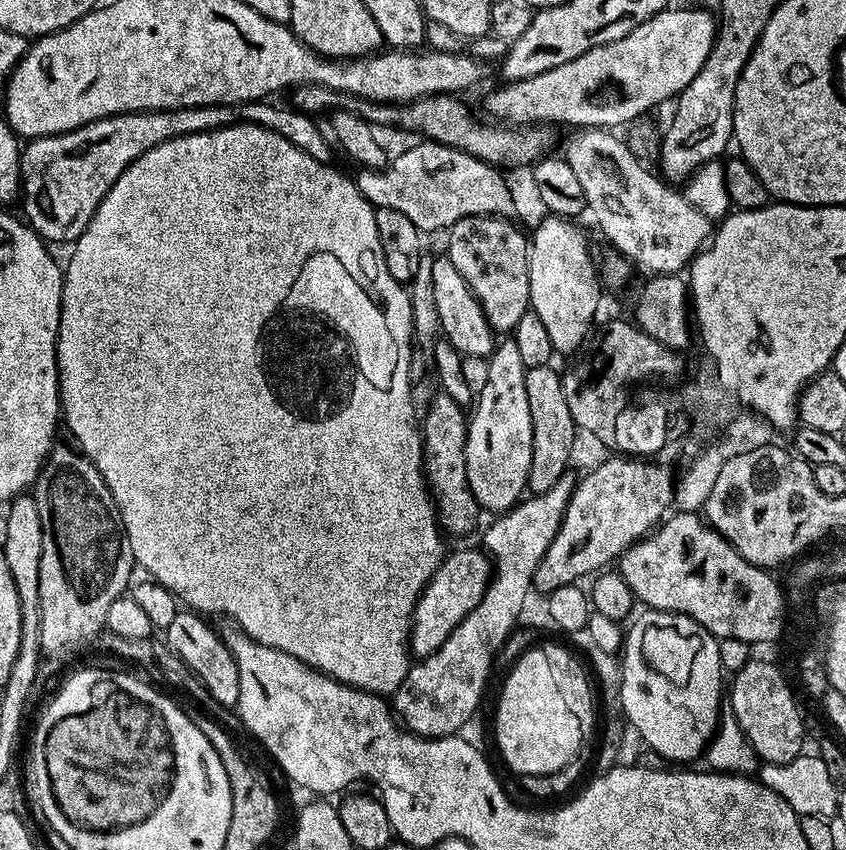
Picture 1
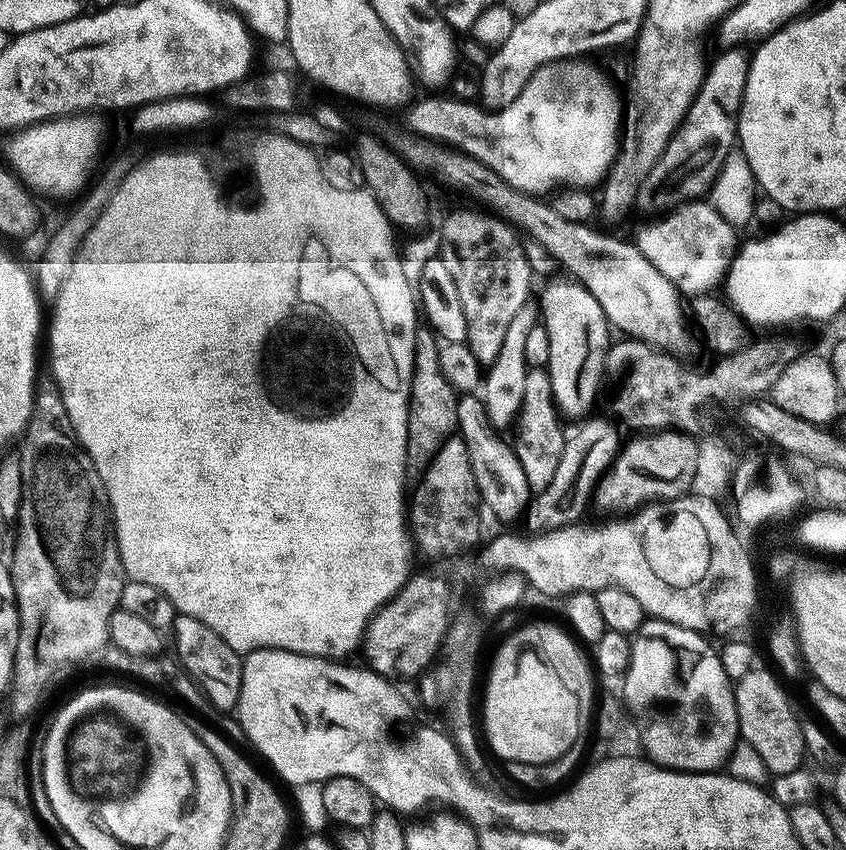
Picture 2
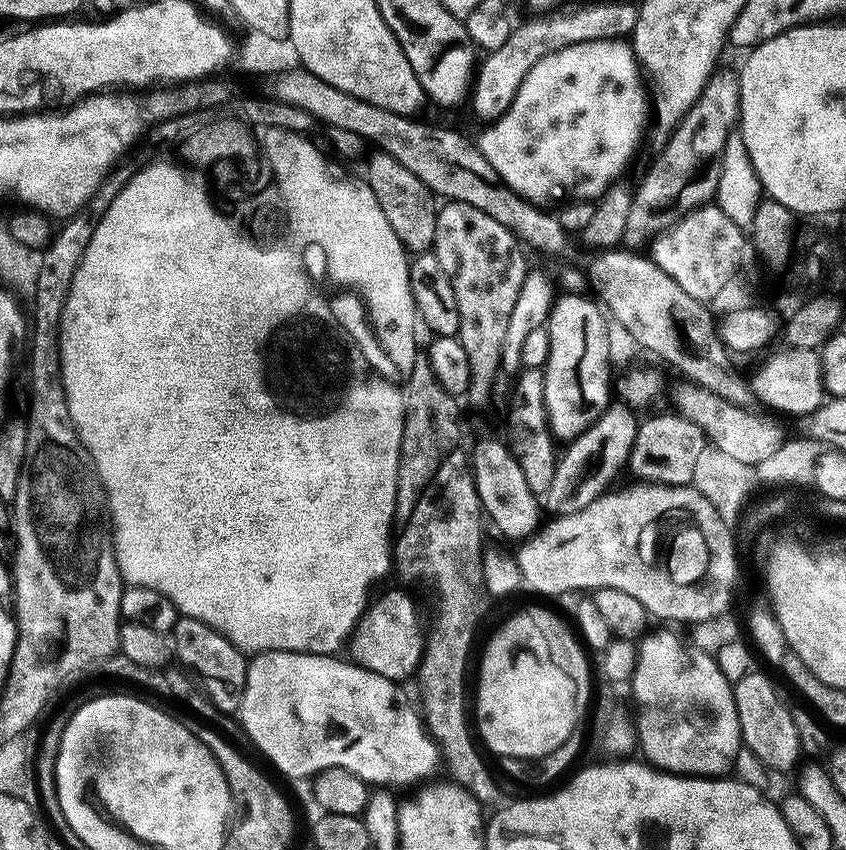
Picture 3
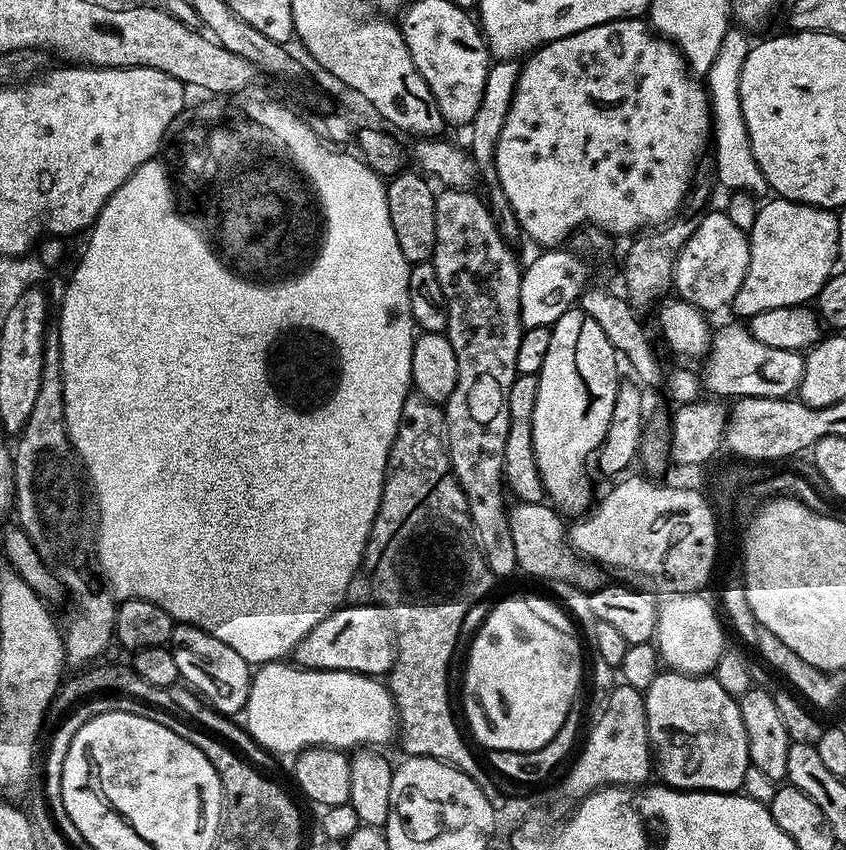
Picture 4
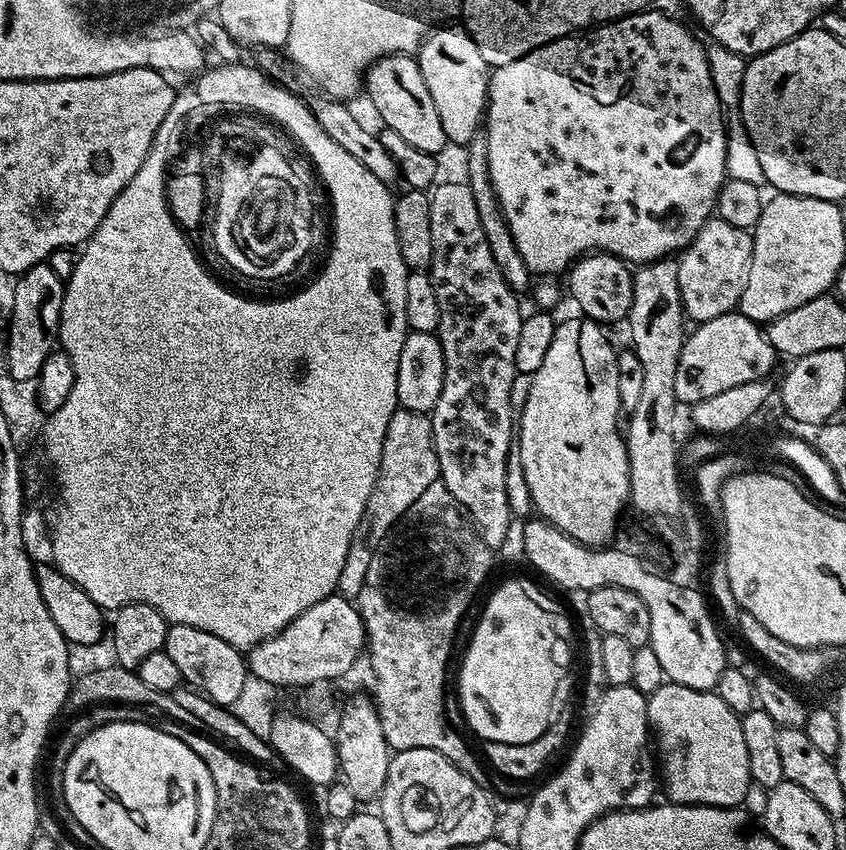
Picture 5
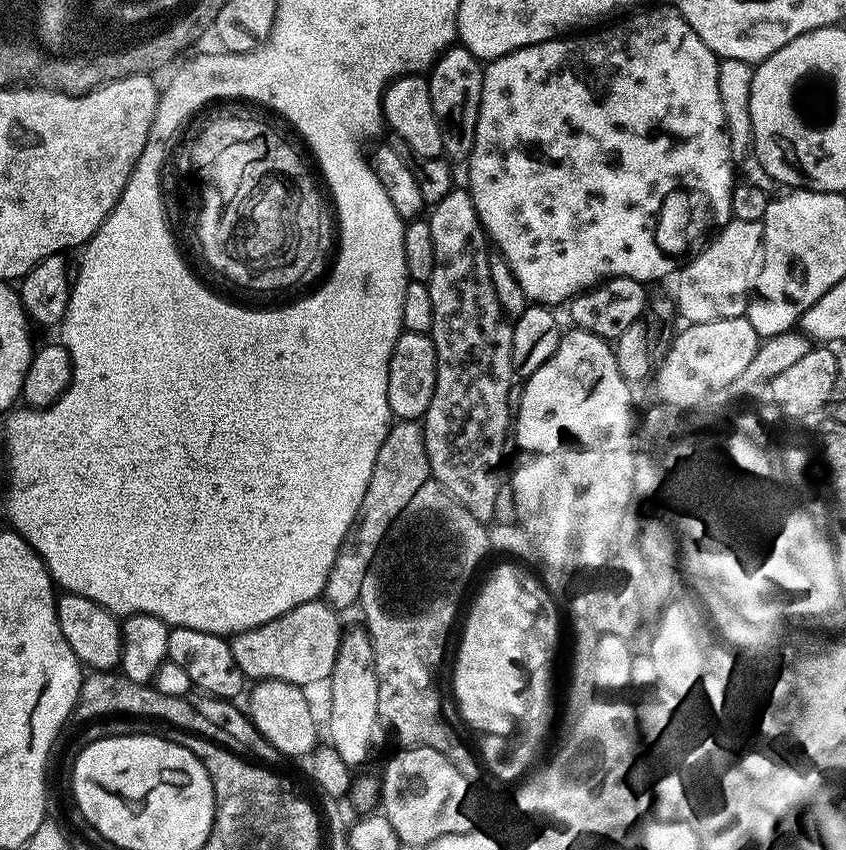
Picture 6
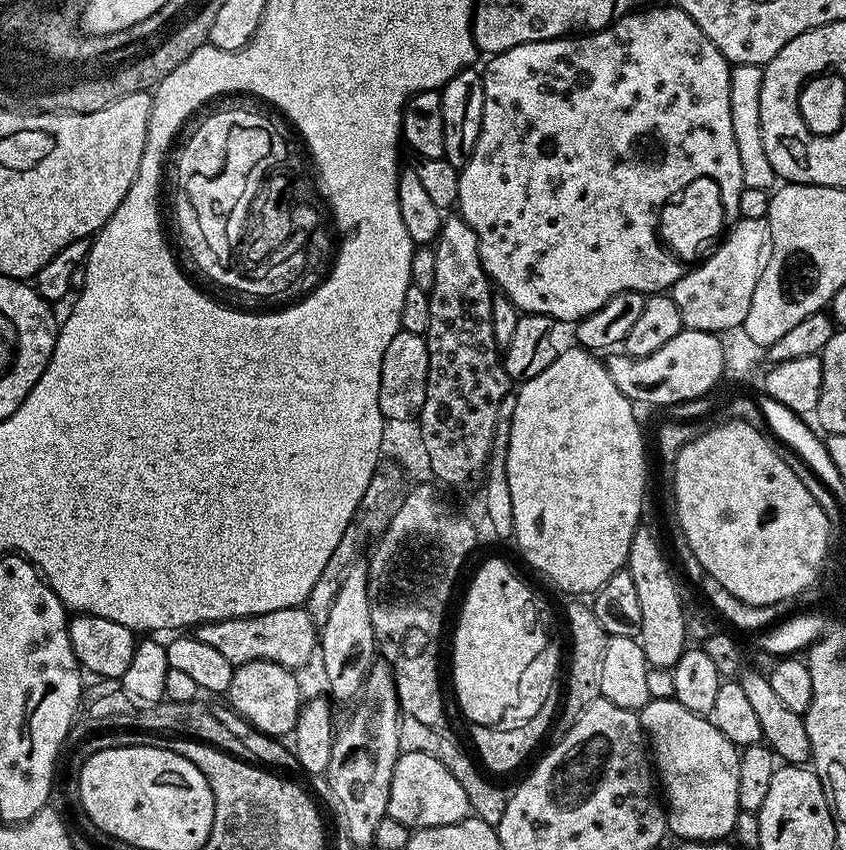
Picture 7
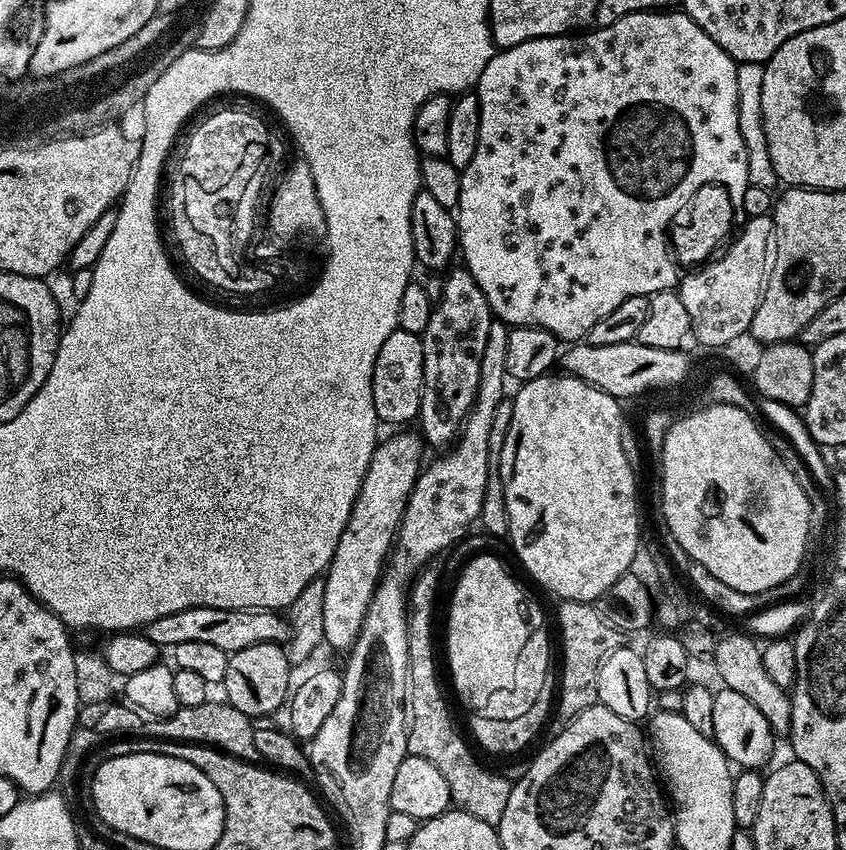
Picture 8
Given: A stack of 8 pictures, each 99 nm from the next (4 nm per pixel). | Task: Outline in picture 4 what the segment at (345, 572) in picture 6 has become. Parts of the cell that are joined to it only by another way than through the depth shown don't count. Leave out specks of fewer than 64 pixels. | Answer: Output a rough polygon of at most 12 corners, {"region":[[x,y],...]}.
{"region":[[402,406],[364,564],[449,475],[444,410]]}

